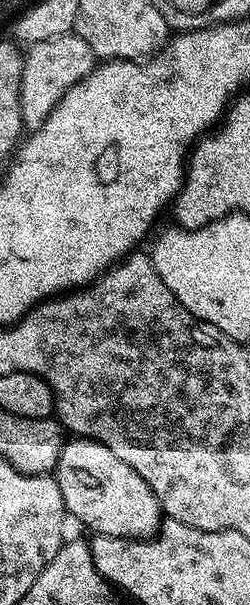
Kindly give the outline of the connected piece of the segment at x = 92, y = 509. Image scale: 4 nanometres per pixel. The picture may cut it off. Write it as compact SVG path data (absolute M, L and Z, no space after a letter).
M74 437L68 439L62 448L53 477L61 490L63 507L94 535L109 535L114 538L151 538L158 533L162 526L163 513L159 501L154 496L145 480L130 468L129 464L117 460L117 456L99 441L91 438Z

